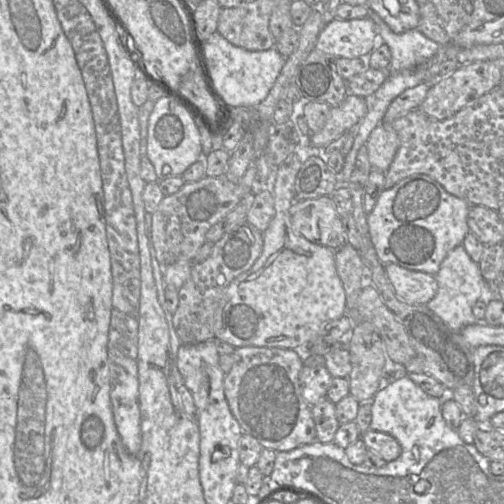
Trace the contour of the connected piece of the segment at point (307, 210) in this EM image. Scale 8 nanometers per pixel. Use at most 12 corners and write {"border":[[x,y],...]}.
{"border":[[331,196],[294,201],[293,231],[333,250],[346,244]]}

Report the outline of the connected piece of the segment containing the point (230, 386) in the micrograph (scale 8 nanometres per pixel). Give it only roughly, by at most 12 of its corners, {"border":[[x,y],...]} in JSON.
{"border":[[245,346],[224,392],[263,448],[316,441],[303,353]]}

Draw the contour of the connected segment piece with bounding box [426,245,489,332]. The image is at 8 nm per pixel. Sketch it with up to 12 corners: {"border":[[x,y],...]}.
{"border":[[463,245],[435,275],[426,307],[453,332],[477,322],[484,284]]}

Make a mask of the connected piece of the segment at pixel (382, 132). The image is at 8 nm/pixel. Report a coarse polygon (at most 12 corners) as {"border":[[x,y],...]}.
{"border":[[390,124],[371,132],[366,147],[371,170],[386,172],[399,148]]}

